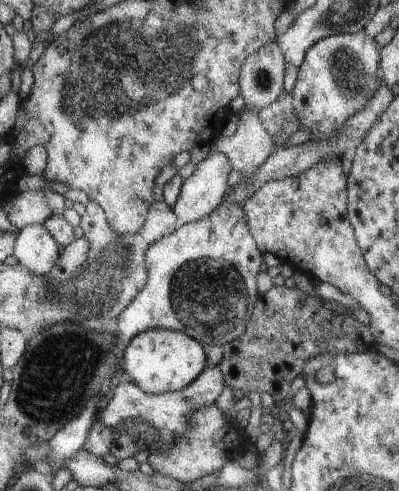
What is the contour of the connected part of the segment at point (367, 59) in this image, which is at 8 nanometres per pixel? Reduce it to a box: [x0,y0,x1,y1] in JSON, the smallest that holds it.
[292,30,381,141]

